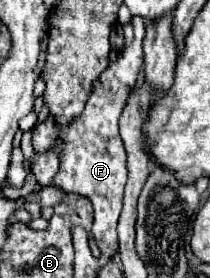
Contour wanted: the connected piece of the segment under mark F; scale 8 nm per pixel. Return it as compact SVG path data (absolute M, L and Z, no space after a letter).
M132 18L132 28L134 28L134 42L130 46L126 46L118 60L112 62L96 80L94 84L94 92L86 102L84 112L68 126L58 130L54 120L48 118L46 122L42 122L40 126L34 128L34 150L36 152L44 152L44 148L52 148L56 138L62 138L66 148L60 156L60 170L54 178L52 184L64 188L66 192L74 192L80 196L86 196L92 206L94 206L94 240L102 252L100 262L108 260L114 256L114 252L118 250L118 236L116 236L116 224L118 224L118 216L122 210L122 196L124 196L124 186L126 186L126 152L124 152L124 144L118 132L118 120L120 114L126 106L126 98L130 94L130 90L134 88L140 68L142 68L142 40L146 36L146 20L140 18Z

